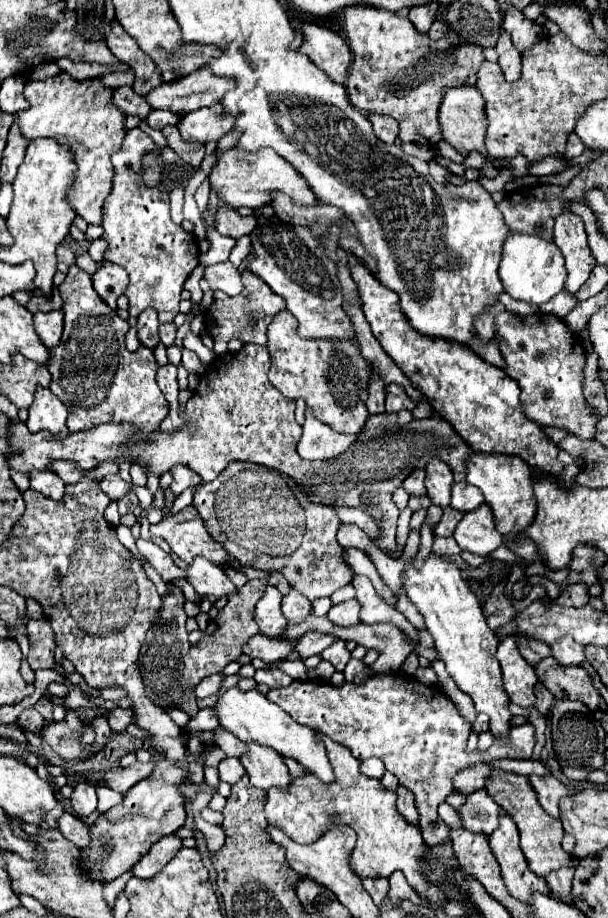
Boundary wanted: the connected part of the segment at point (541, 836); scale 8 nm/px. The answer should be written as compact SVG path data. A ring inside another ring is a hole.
M495 770L493 772L493 780L485 786L489 790L489 794L495 798L495 802L515 820L519 834L521 834L521 850L529 862L529 868L545 878L549 872L565 868L565 866L573 866L575 860L571 854L567 854L561 848L561 838L563 838L563 828L561 822L549 814L545 814L545 810L539 806L535 790L531 788L531 782L527 776L517 776L511 772L503 772L503 770Z

